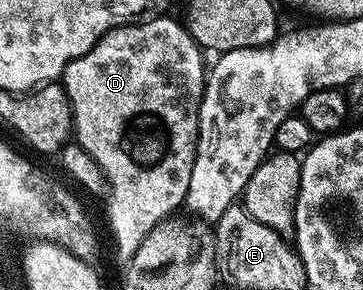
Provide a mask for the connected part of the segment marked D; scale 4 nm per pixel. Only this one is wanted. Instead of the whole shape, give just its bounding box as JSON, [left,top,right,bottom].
[62,17,206,261]

